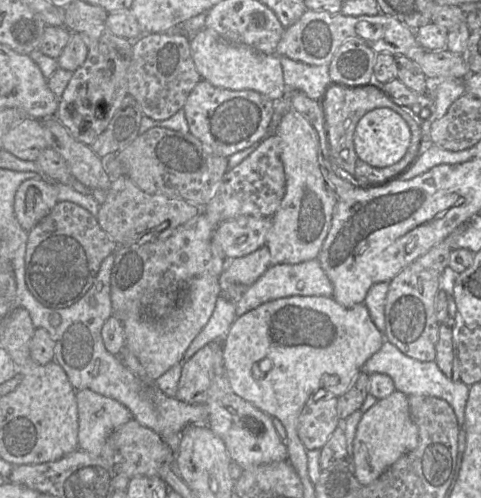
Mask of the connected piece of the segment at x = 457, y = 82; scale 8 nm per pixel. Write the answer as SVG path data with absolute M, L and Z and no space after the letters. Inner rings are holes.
M464 78L428 79L429 120L441 118L450 105L465 92Z

